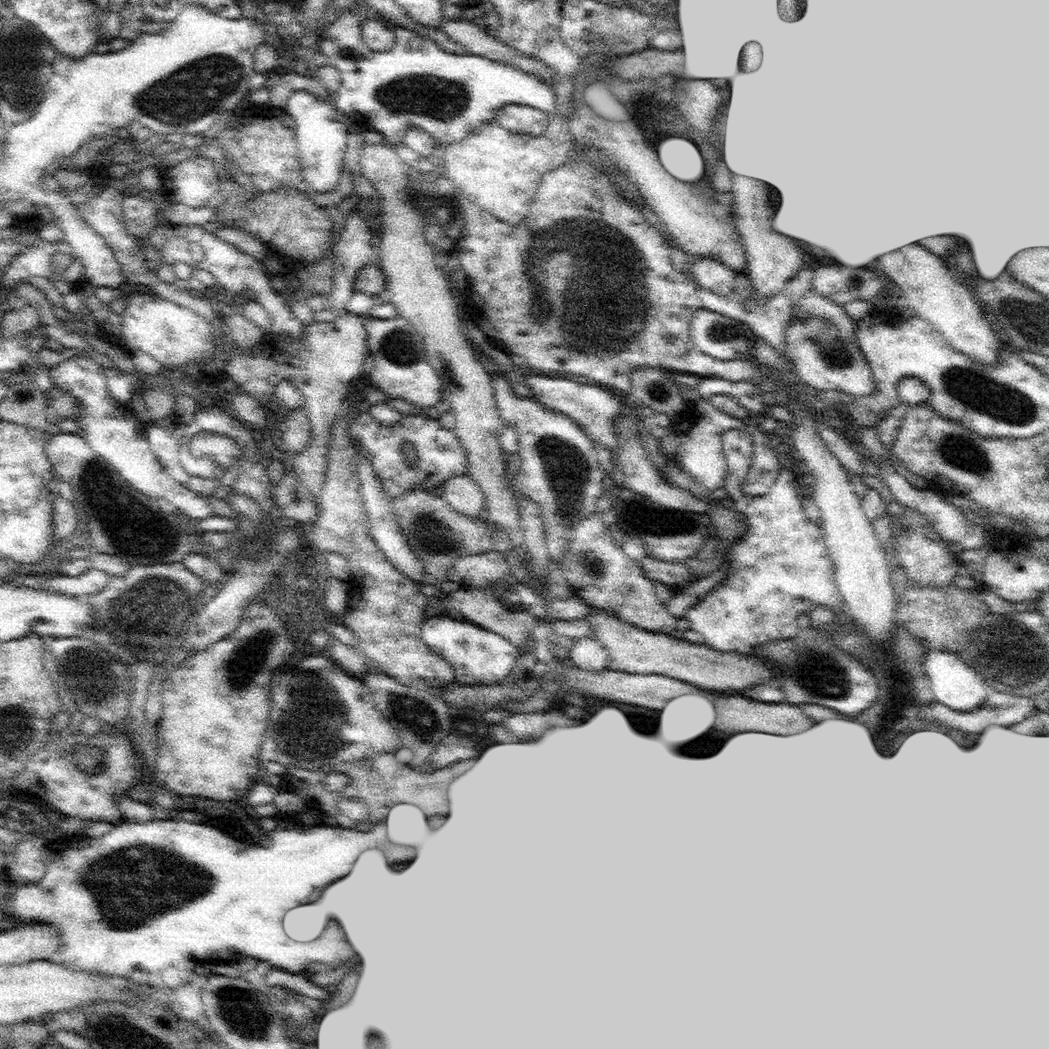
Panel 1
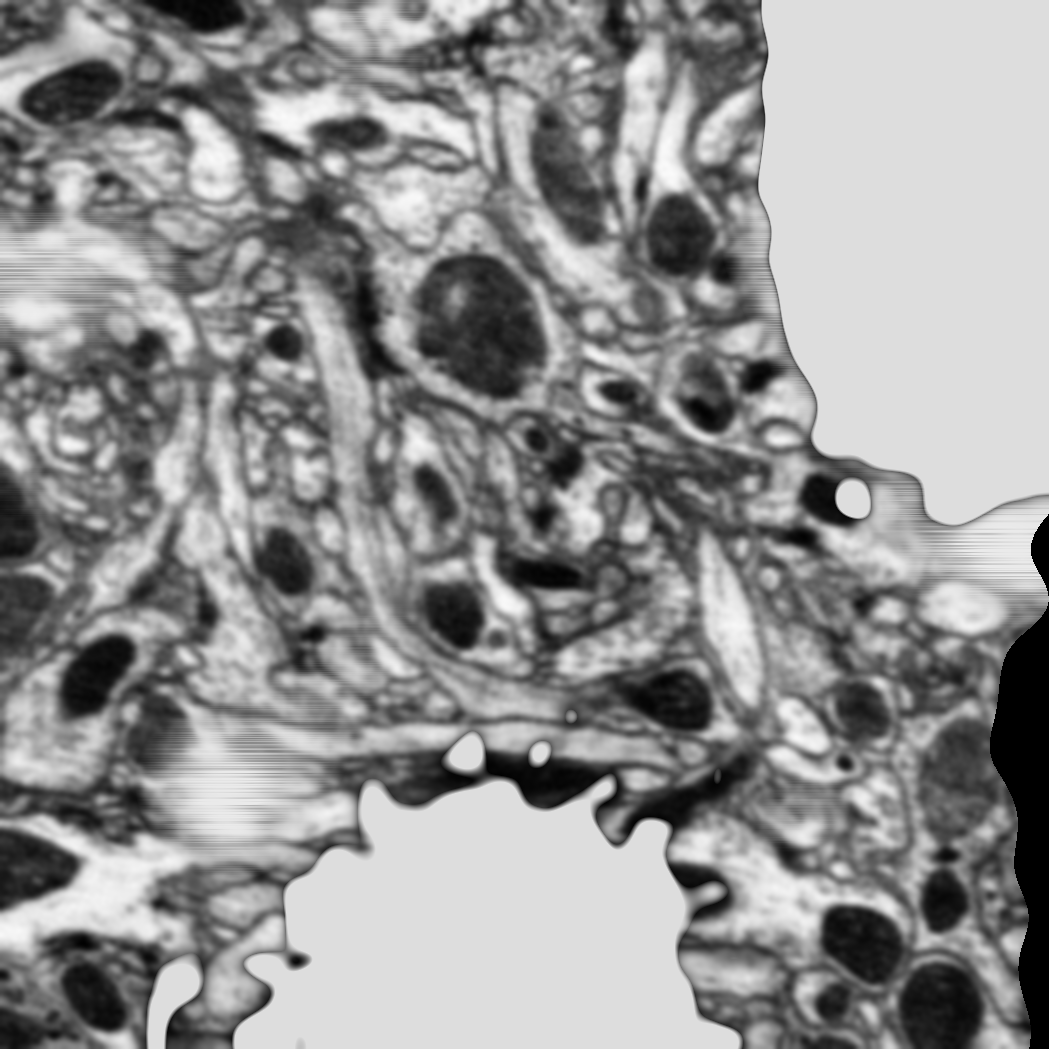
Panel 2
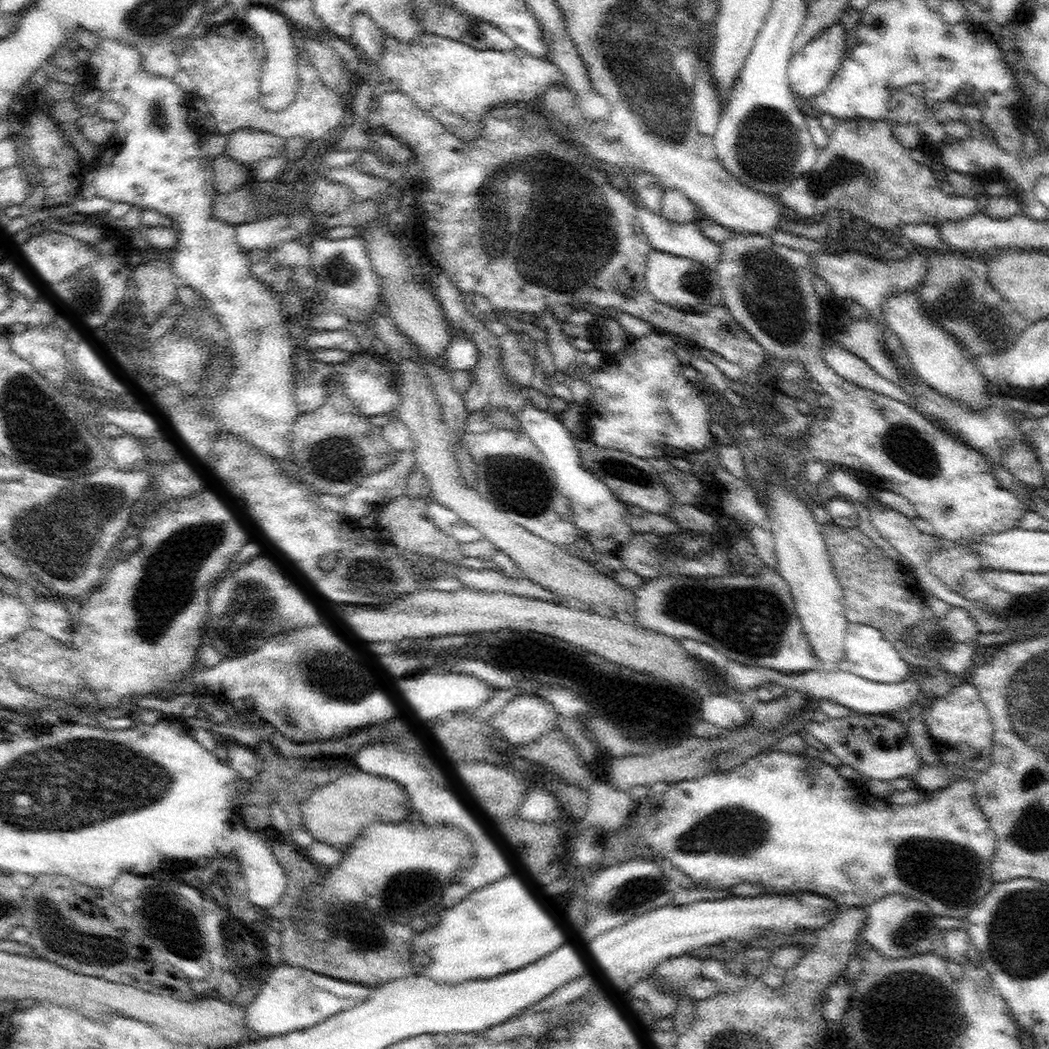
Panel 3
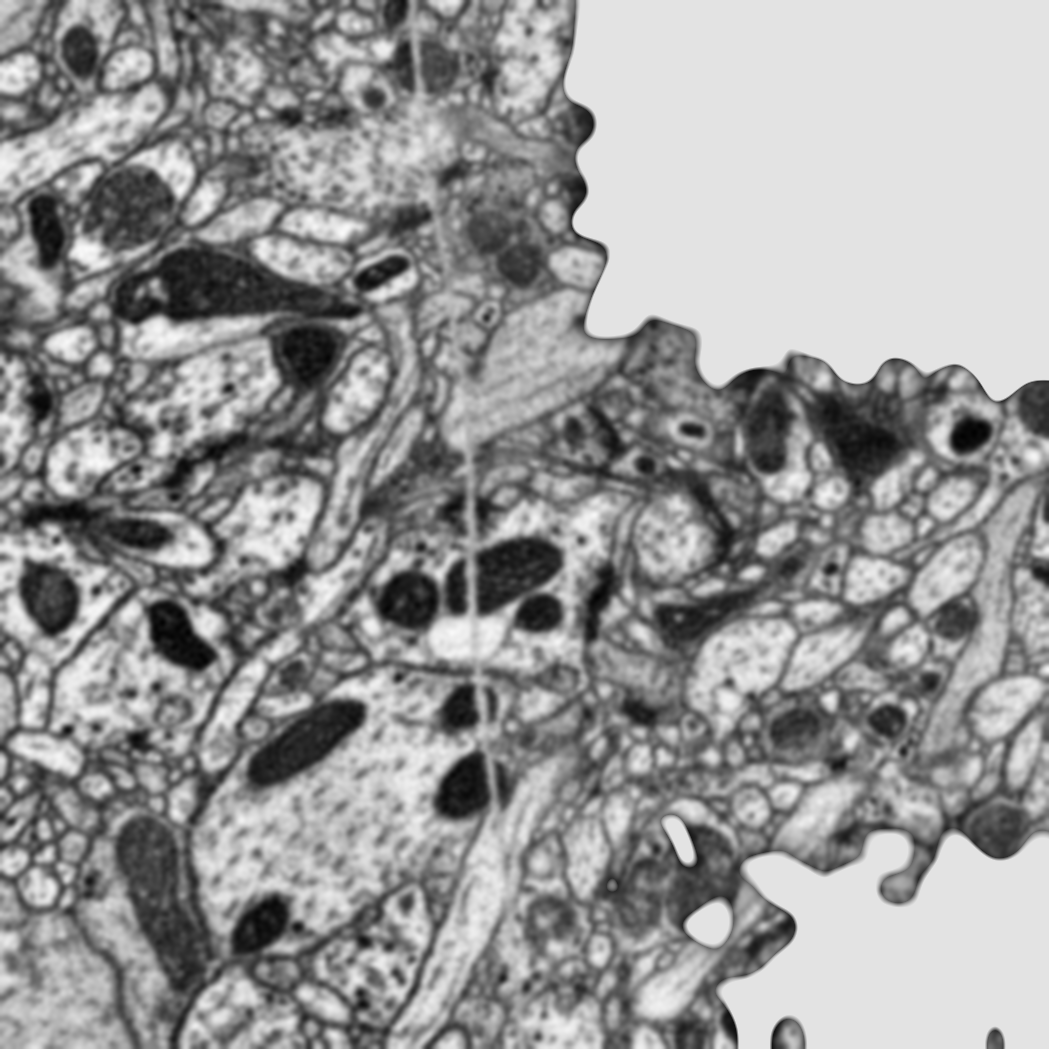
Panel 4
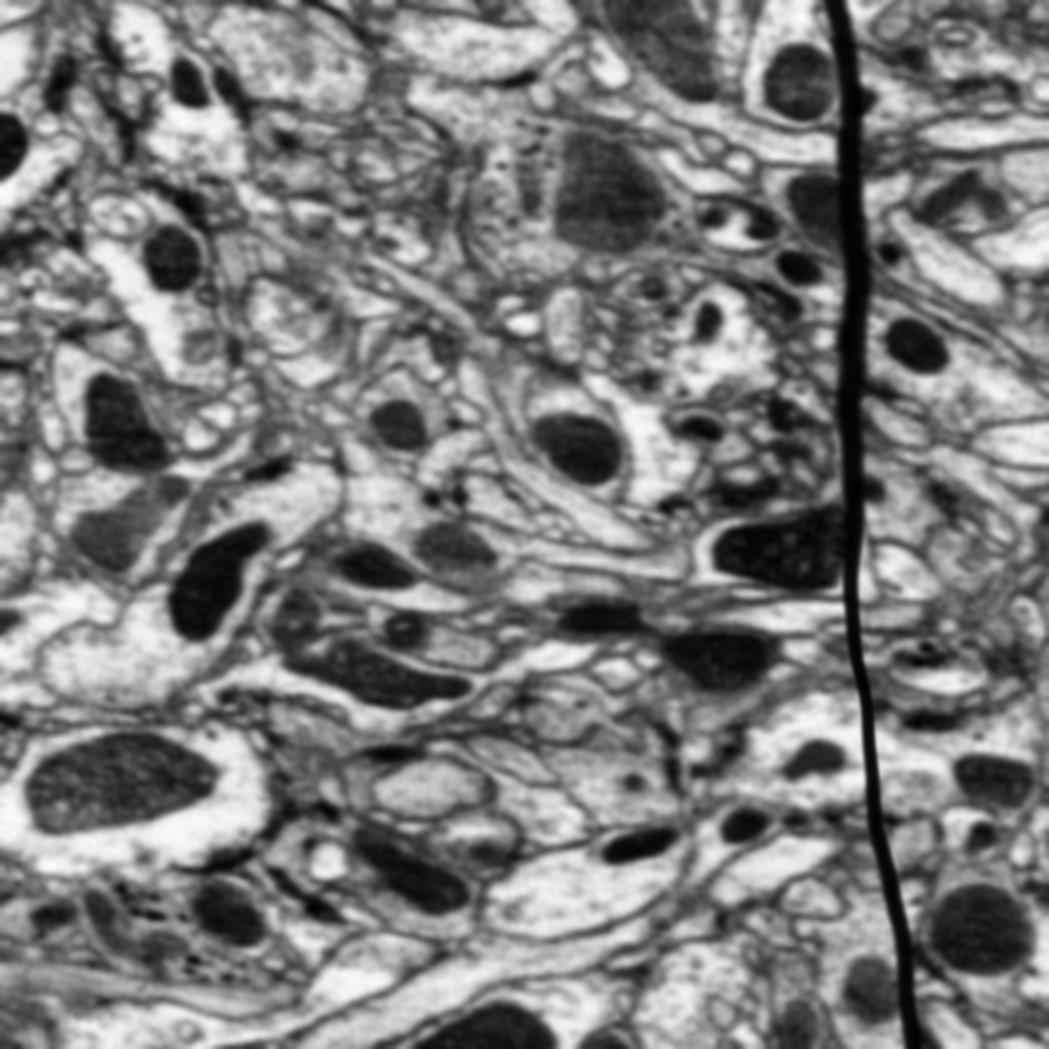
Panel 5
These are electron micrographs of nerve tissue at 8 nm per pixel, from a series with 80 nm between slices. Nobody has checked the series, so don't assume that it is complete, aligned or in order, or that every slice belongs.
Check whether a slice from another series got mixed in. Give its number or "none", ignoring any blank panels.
4

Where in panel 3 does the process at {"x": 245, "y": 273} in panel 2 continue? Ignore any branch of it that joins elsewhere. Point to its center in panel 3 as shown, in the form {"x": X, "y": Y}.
{"x": 273, "y": 232}

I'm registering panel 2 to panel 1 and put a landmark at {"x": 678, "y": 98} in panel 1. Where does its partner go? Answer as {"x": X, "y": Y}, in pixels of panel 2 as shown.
{"x": 573, "y": 142}

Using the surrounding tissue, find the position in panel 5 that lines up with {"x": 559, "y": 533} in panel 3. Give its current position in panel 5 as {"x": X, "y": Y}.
{"x": 622, "y": 497}

